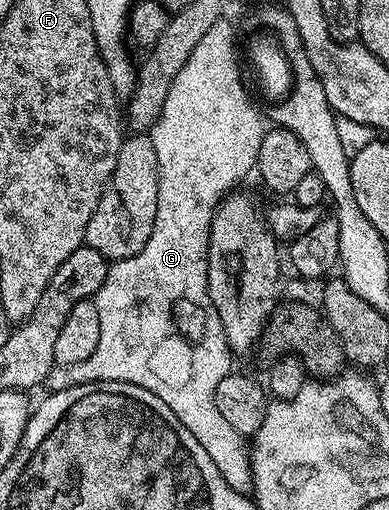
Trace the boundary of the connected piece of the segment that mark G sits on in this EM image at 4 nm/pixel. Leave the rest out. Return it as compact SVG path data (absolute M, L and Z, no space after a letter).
M227 16L218 19L206 35L198 42L198 47L190 51L190 59L182 63L182 71L174 75L166 103L162 103L160 118L153 123L150 136L157 152L158 197L157 215L153 230L146 245L132 258L113 260L108 266L108 274L102 287L95 295L98 307L98 323L102 323L102 335L94 355L82 359L82 363L54 367L48 373L46 382L51 392L57 393L75 385L116 381L134 383L146 387L183 425L192 431L194 439L202 443L206 455L214 459L214 467L230 483L230 487L241 491L252 484L252 459L250 445L245 434L234 431L225 417L219 413L214 403L218 383L225 375L233 372L234 354L228 348L228 340L214 311L214 303L208 290L208 240L212 215L229 191L249 172L255 170L258 159L258 143L262 143L266 132L266 121L261 110L252 106L244 85L240 82L240 65L236 62L236 29L228 22Z

